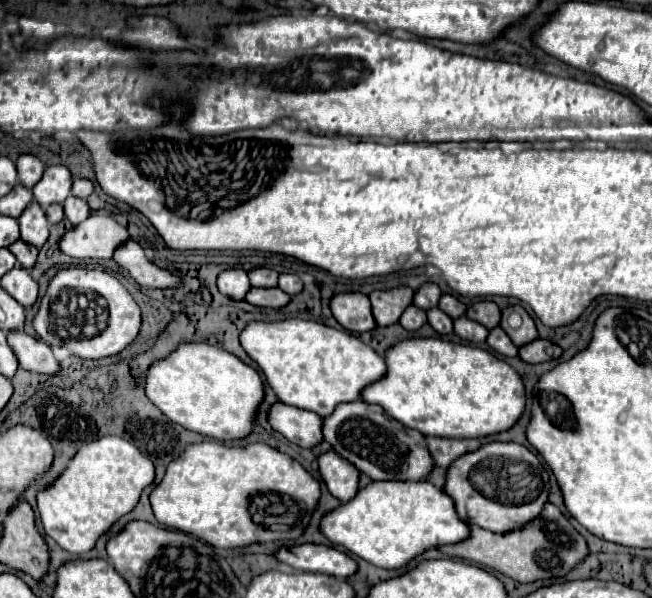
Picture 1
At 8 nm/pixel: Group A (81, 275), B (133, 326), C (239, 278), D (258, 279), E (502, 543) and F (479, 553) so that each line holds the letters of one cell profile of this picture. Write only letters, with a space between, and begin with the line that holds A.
A B
C
D
E F

